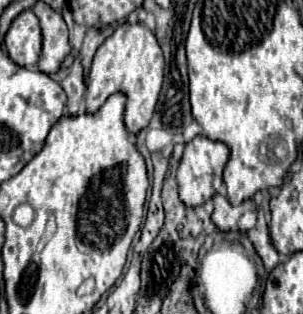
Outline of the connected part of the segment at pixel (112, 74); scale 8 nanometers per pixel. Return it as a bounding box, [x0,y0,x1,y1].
[85,23,163,135]

